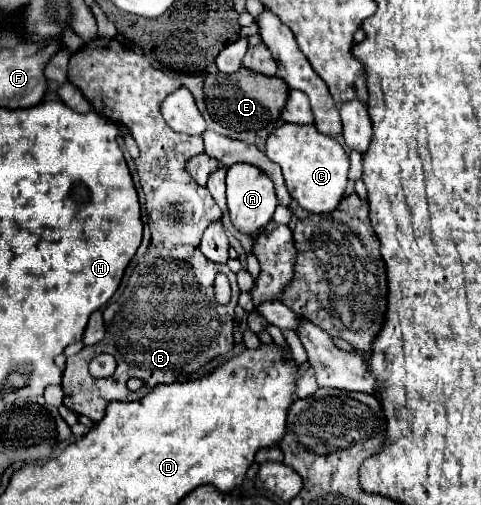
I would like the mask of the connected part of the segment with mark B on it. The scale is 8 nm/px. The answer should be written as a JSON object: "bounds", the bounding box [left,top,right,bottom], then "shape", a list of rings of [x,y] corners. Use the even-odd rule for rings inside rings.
{"bounds":[62,37,240,421],"shape":[[[100,37],[70,57],[68,77],[98,115],[124,125],[134,137],[140,149],[136,169],[146,195],[148,227],[152,233],[148,251],[140,257],[126,289],[104,307],[104,339],[84,347],[66,361],[62,377],[64,405],[78,415],[100,421],[110,401],[138,401],[152,391],[152,387],[174,383],[178,375],[190,375],[208,365],[214,357],[228,353],[234,347],[232,319],[240,289],[228,265],[212,263],[200,251],[204,229],[222,217],[210,191],[200,187],[184,169],[184,163],[192,155],[204,153],[204,141],[202,137],[172,131],[160,113],[162,101],[168,93],[180,89],[182,83],[150,65],[142,55],[120,41],[104,41]],[[216,273],[224,273],[230,279],[232,301],[228,305],[220,305],[214,299],[212,285]],[[100,353],[116,355],[118,365],[112,377],[96,379],[90,375],[88,363]],[[130,377],[142,377],[146,385],[132,393],[126,387]]]}

